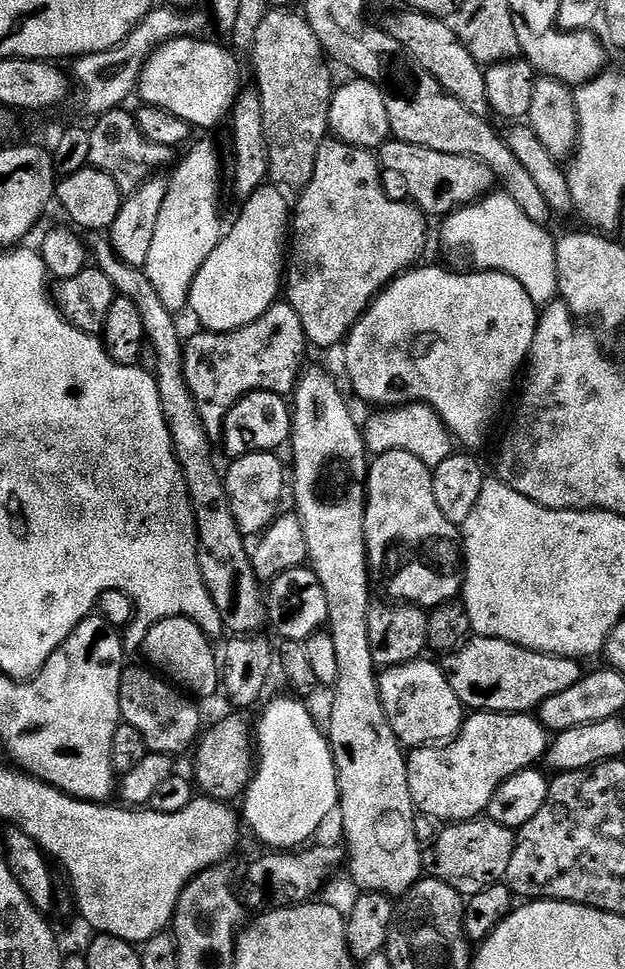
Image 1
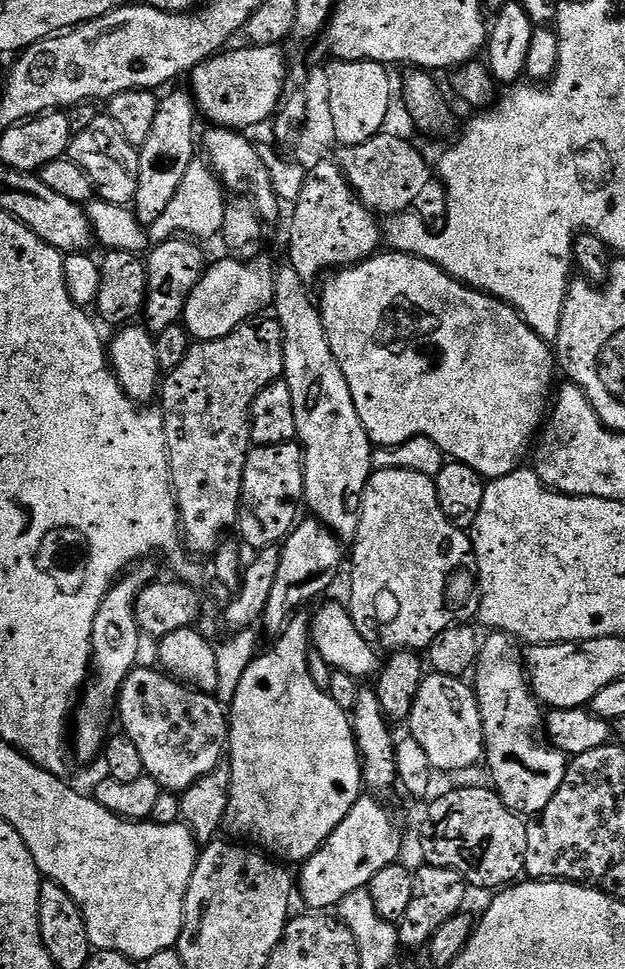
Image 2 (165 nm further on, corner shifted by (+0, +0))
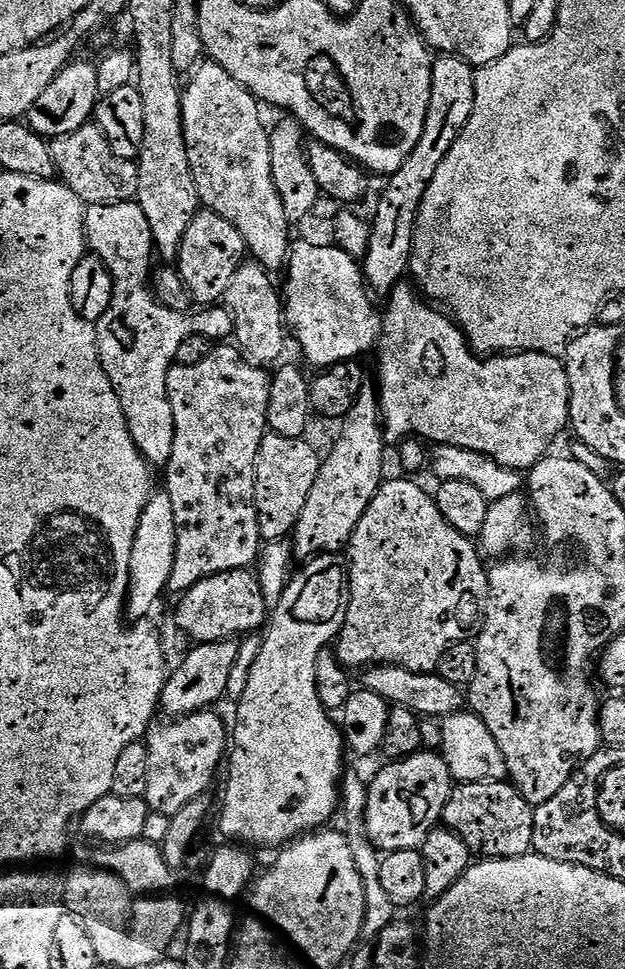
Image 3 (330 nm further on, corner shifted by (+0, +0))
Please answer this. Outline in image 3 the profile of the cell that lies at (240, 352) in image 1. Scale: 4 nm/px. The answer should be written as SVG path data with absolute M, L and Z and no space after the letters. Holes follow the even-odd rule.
M216 346L197 364L185 363L168 373L168 401L174 410L174 450L166 471L166 491L176 523L176 557L168 592L183 594L198 582L223 572L251 569L262 551L260 515L256 509L256 459L268 427L272 382L261 365L250 363L239 347Z

